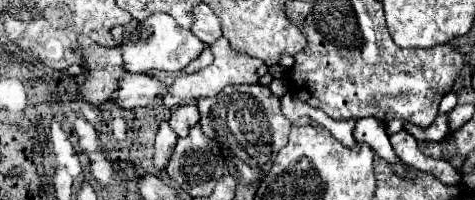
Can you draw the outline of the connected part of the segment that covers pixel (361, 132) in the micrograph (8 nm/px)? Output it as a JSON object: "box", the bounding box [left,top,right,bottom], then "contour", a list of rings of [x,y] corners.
{"box":[353,118,405,176],"contour":[[[375,118],[357,120],[355,130],[353,130],[353,138],[357,142],[369,144],[377,152],[377,156],[381,156],[385,160],[391,160],[391,164],[397,168],[397,172],[401,172],[401,176],[405,176],[405,166],[401,164],[401,160],[393,152],[393,146],[389,142],[389,136],[385,132],[385,124],[383,122],[379,122]]]}

